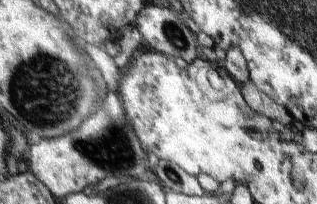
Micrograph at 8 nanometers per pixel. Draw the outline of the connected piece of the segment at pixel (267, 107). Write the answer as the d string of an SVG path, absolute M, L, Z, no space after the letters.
M250 79L240 84L240 89L246 103L259 114L270 118L272 121L280 121L284 125L293 126L293 115L282 106L279 106L269 95L260 91Z

